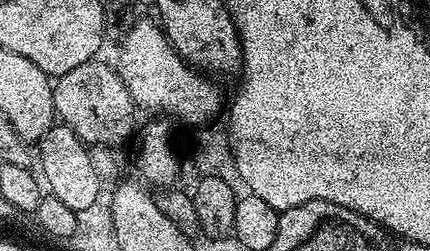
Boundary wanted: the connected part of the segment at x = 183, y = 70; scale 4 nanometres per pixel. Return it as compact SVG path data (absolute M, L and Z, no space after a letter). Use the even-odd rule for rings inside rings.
M146 19L137 20L128 29L118 64L119 75L129 89L135 108L152 113L148 115L177 117L188 125L203 126L207 117L220 109L220 89L212 82L215 80L183 61L155 20L142 20Z

